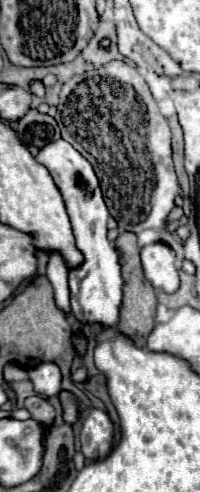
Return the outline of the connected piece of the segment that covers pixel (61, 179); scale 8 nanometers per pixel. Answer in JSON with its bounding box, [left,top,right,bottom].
[37,139,123,329]

